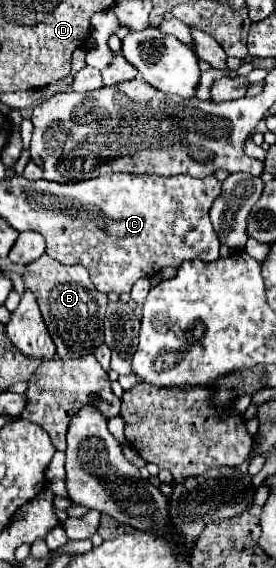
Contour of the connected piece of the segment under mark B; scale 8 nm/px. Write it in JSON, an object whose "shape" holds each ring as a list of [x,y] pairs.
{"shape":[[[49,255],[25,265],[25,287],[37,295],[45,325],[57,347],[61,359],[91,355],[103,343],[103,321],[107,309],[107,295],[99,293],[89,275],[77,267],[61,265]]]}

